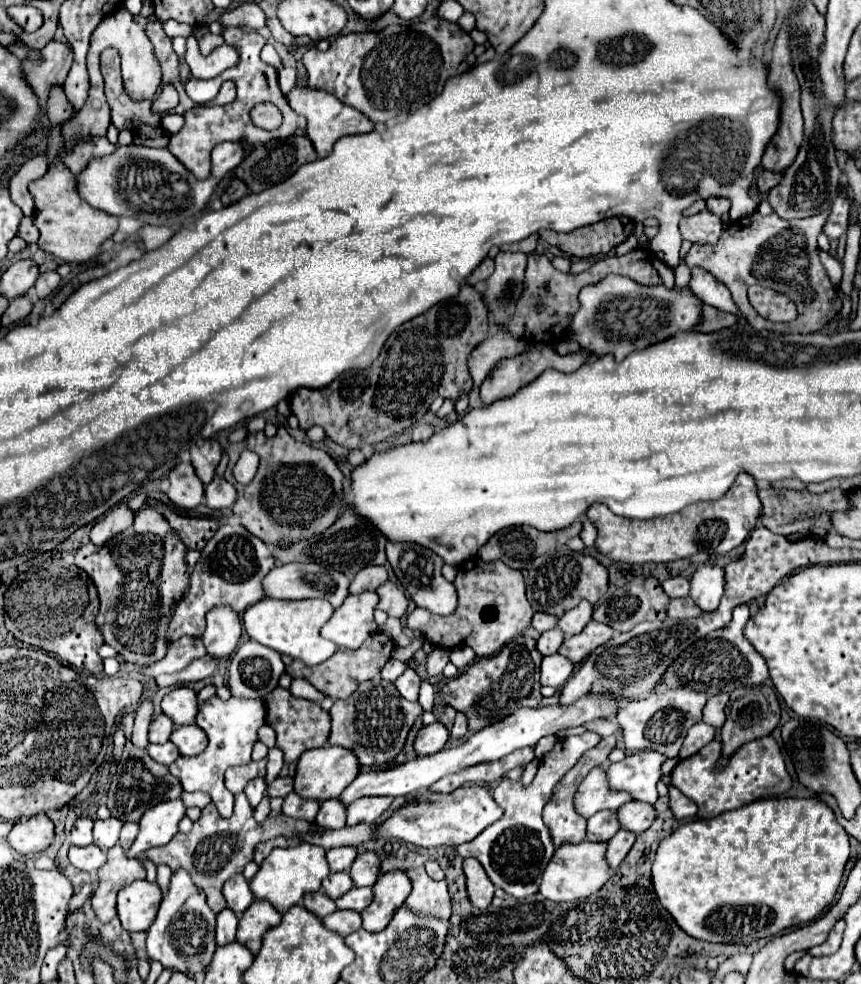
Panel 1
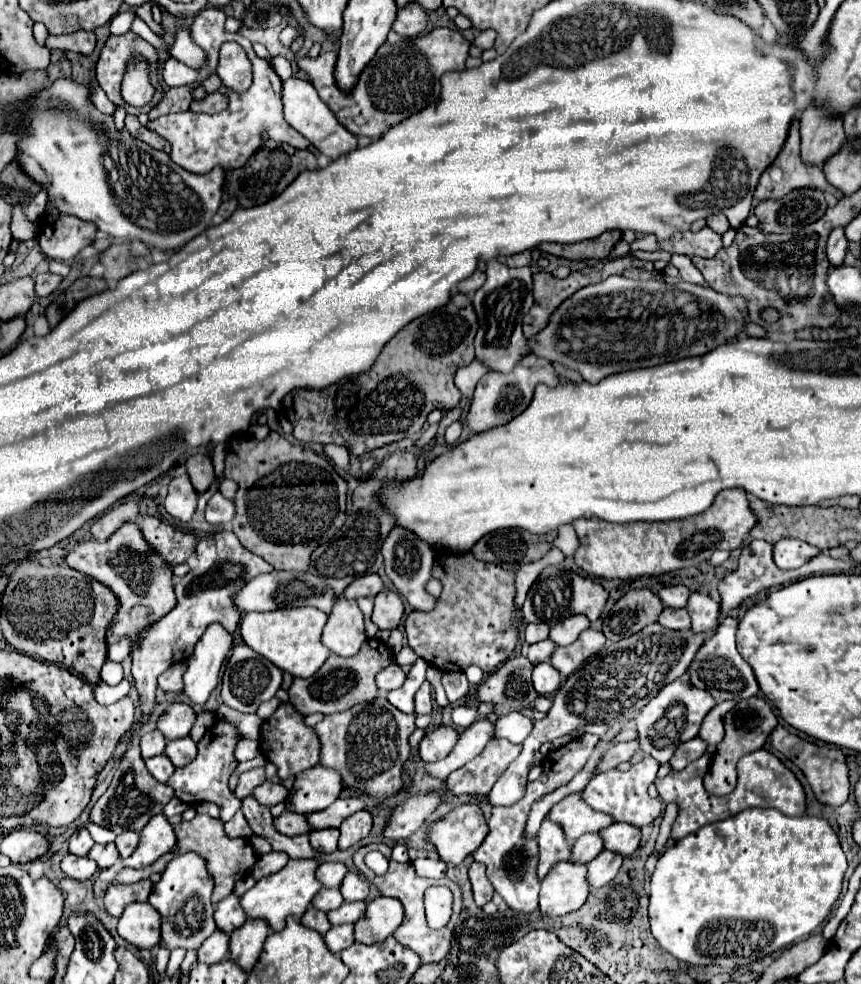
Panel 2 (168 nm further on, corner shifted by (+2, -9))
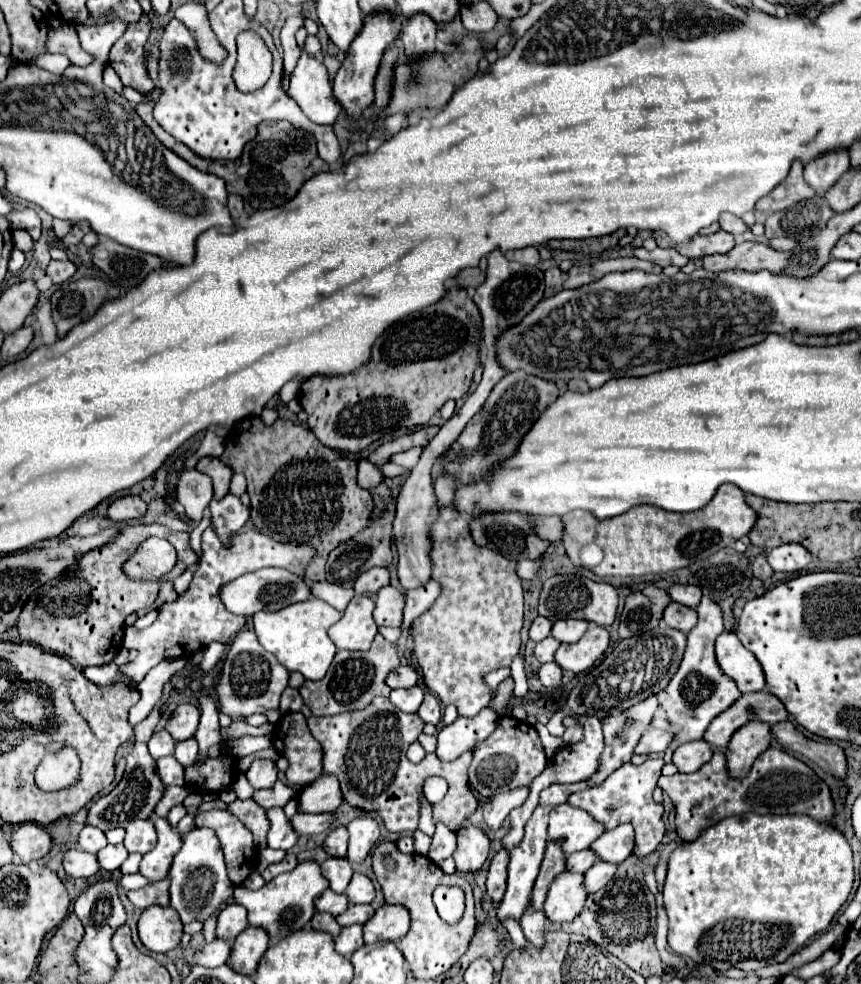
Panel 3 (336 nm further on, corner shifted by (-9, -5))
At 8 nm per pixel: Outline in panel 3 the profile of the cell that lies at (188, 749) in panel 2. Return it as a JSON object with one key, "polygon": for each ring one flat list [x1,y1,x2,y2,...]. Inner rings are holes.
{"polygon":[[194,738,190,740,182,740,182,742,176,742,176,752,174,752,176,760,182,764,182,766,190,766,198,760,198,744]]}

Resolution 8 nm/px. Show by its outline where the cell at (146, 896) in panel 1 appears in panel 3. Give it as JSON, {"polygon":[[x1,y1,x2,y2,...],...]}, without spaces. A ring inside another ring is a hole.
{"polygon":[[150,906,138,920,138,934,142,944,152,952,166,954,176,948,182,938,182,922,170,906]]}

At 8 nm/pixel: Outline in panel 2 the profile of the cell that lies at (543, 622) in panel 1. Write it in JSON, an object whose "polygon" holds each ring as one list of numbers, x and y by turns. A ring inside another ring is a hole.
{"polygon":[[525,624,525,642,535,644,541,642,549,636,549,626,547,624]]}

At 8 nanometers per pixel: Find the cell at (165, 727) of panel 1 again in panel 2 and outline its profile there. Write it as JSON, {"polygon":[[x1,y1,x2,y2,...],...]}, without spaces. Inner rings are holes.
{"polygon":[[159,730,143,734,141,736,141,756,147,760,147,758,153,758,157,754,163,754,165,744,167,744,167,740,161,736]]}

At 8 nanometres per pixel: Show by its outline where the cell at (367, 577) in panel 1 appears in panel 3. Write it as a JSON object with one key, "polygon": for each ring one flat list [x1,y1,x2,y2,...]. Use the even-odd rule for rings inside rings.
{"polygon":[[372,568,368,572,364,572,356,584,354,584,354,590,356,594,364,594,364,592,378,592,380,588,388,586,390,584,390,574,386,568]]}

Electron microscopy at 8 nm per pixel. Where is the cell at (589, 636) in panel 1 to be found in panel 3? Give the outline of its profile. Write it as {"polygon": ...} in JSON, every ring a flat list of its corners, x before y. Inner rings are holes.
{"polygon":[[590,626,586,634,576,644,560,644,556,650,556,664,562,670,570,670,574,674,592,668,610,644,610,634,606,628]]}

